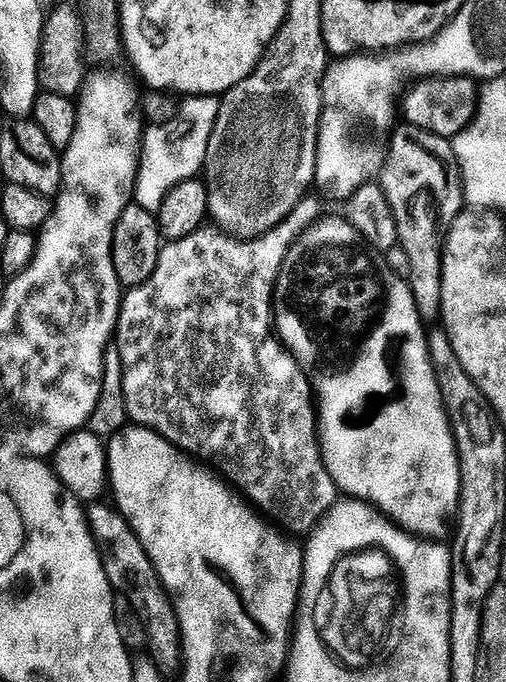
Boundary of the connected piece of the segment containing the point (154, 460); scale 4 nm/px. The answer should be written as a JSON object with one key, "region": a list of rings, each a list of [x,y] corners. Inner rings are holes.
{"region":[[[128,426],[109,439],[106,447],[110,492],[116,495],[115,507],[138,534],[165,588],[174,586],[184,573],[228,568],[228,572],[244,584],[247,596],[260,596],[264,604],[272,604],[272,608],[288,608],[288,612],[292,612],[297,584],[303,580],[305,549],[300,544],[291,544],[286,537],[279,536],[271,528],[273,525],[243,495],[233,491],[211,467],[181,452],[175,444],[149,428]]]}

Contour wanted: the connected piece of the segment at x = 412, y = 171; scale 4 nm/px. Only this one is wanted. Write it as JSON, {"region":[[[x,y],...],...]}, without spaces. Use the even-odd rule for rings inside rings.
{"region":[[[405,123],[403,127],[397,127],[391,133],[392,141],[386,144],[384,169],[380,172],[378,183],[390,202],[390,210],[394,210],[398,248],[404,251],[408,268],[412,271],[410,283],[416,303],[421,309],[432,307],[432,310],[436,310],[440,307],[444,265],[445,237],[442,232],[440,236],[440,228],[447,229],[461,211],[462,180],[453,167],[457,158],[449,137],[430,134],[410,123]],[[448,164],[452,164],[452,168]]]}

